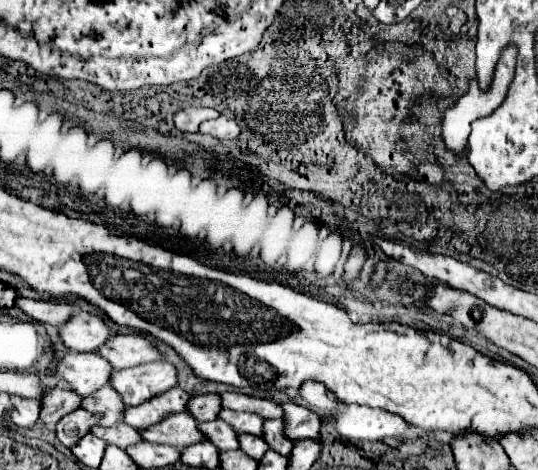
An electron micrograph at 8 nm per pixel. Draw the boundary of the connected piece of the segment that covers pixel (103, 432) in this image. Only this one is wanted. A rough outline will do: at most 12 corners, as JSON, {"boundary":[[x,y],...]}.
{"boundary":[[126,423],[96,427],[90,433],[126,449],[142,441]]}

